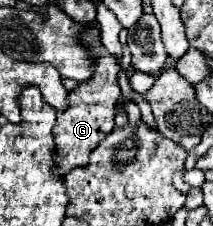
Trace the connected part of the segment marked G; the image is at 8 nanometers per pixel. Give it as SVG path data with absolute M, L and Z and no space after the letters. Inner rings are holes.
M87 26L81 34L81 42L85 44L87 50L93 50L97 56L97 66L91 82L81 82L77 90L69 92L69 106L65 114L57 114L57 122L53 128L55 136L55 174L61 178L67 172L71 172L77 166L87 166L89 164L89 154L105 140L107 134L115 128L113 118L115 118L115 104L117 98L121 96L119 84L117 84L117 72L119 64L117 60L105 50L99 38L99 28L97 26Z

